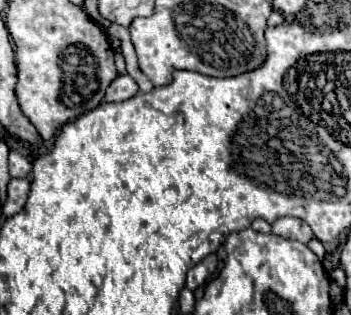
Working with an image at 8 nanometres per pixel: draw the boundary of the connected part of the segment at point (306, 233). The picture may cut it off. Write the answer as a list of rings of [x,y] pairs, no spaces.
[[[283,217],[277,219],[273,223],[273,233],[279,237],[287,237],[287,239],[297,239],[301,243],[309,243],[313,239],[313,231],[307,223],[293,219],[293,217]]]

